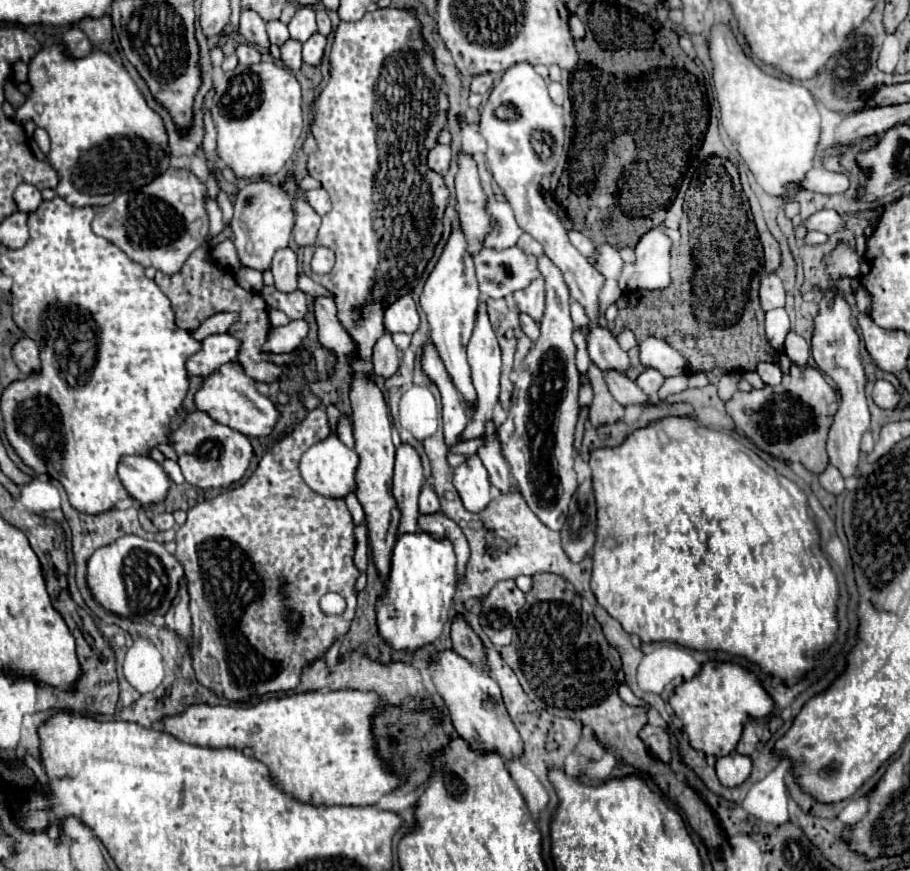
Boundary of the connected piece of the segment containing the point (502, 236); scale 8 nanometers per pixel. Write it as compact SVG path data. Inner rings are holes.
M490 199L488 207L486 207L494 219L492 225L492 233L488 235L488 239L484 241L484 247L494 247L494 249L506 249L516 245L518 237L524 233L522 227L516 223L512 209L508 209L508 203L500 203Z

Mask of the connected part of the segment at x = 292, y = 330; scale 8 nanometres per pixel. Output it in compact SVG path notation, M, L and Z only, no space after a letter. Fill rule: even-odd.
M298 319L298 321L290 321L284 327L274 327L262 347L264 353L274 353L274 355L282 355L282 353L292 353L300 341L306 337L308 333L308 325L306 321Z

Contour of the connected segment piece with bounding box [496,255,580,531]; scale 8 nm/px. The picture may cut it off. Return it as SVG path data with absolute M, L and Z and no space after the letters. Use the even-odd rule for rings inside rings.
M538 257L538 269L546 279L546 311L540 321L540 337L526 355L522 371L514 383L508 419L496 427L502 455L512 469L518 489L532 513L550 529L560 531L568 515L568 505L576 493L576 451L574 427L578 419L580 373L576 369L576 345L572 341L570 291L560 269L546 257Z

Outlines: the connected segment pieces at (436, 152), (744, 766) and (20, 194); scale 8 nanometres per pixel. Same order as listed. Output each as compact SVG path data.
M436 145L430 153L428 153L428 165L438 171L440 175L444 175L450 167L452 161L452 147L450 145Z
M732 751L726 757L716 761L716 775L724 787L738 787L742 785L752 773L752 761L746 755Z
M20 183L20 187L16 187L14 191L14 201L18 205L18 211L30 213L30 211L36 211L38 205L42 203L42 193L38 187L30 183Z

